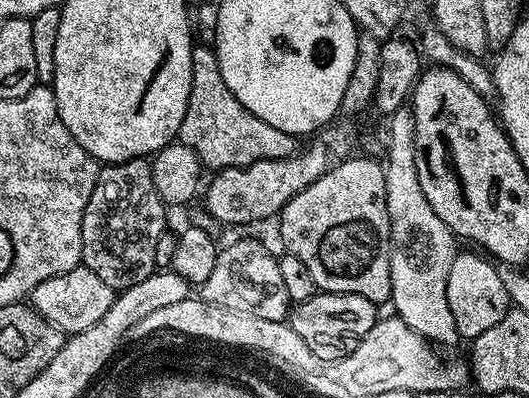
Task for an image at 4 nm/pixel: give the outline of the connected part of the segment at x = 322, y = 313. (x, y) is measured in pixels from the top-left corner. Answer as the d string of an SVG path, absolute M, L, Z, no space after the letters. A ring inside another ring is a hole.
M316 292L308 300L297 303L288 315L288 324L304 344L308 344L308 352L312 358L318 358L322 363L340 362L356 348L360 340L371 331L372 326L380 321L379 307L372 300L364 300L364 296L356 296L352 292Z

